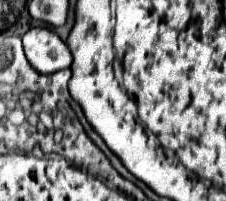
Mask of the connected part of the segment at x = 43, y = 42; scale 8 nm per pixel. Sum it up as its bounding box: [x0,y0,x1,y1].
[22,28,72,74]

